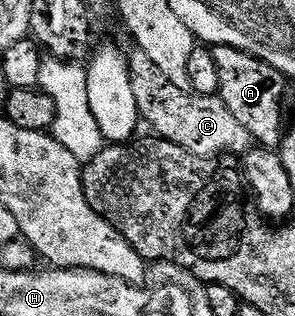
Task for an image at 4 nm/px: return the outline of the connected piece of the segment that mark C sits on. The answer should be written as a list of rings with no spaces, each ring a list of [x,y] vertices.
[[[133,46],[130,49],[127,63],[131,94],[135,98],[138,117],[149,123],[150,133],[160,136],[162,140],[175,142],[196,156],[233,154],[229,152],[241,154],[250,147],[251,137],[247,130],[243,130],[235,114],[227,110],[220,95],[201,96],[198,92],[175,86],[175,82],[171,82],[171,78],[167,78],[167,74],[163,74],[163,70],[159,70],[159,66],[155,66],[155,62],[151,62],[141,48]]]

